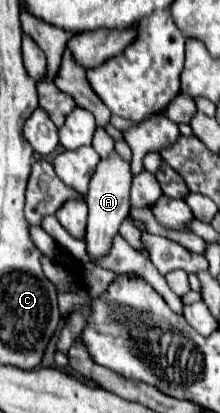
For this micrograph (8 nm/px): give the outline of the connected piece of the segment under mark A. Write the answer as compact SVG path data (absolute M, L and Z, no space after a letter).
M116 152L98 164L90 180L90 190L86 194L86 204L88 204L86 248L90 258L100 260L110 252L112 240L118 234L120 222L130 214L130 184L132 184L130 164L124 162Z

